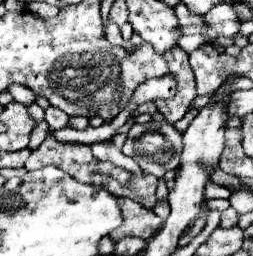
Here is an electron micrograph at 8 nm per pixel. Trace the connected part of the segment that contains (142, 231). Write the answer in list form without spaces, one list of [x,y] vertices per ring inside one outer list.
[[[116,198],[120,202],[120,208],[122,208],[122,214],[124,214],[124,224],[114,230],[110,234],[110,238],[124,238],[124,236],[138,236],[142,240],[148,240],[150,236],[154,236],[160,226],[164,224],[162,218],[158,218],[154,214],[154,210],[148,210],[144,206],[140,206],[138,202],[130,200],[130,198]]]

